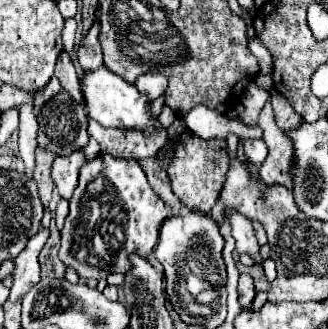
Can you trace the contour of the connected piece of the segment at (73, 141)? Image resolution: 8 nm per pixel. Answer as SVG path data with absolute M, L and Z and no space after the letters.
M64 90L42 106L42 110L38 114L38 124L40 124L38 144L42 148L48 148L54 154L66 156L66 154L72 154L88 144L88 132L86 132L88 116L84 112L84 106L80 102L74 102Z

